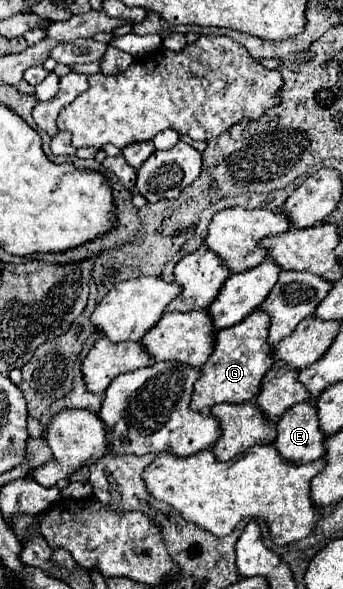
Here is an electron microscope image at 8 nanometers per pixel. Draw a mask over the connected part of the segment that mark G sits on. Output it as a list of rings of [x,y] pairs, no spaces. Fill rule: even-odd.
[[[256,309],[244,321],[218,331],[214,353],[210,361],[202,367],[202,377],[194,385],[194,395],[190,409],[194,411],[210,411],[218,403],[244,403],[252,401],[262,389],[262,377],[274,365],[272,347],[268,345],[268,313]]]

